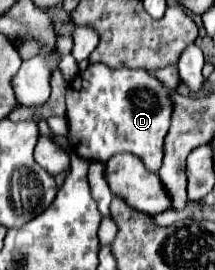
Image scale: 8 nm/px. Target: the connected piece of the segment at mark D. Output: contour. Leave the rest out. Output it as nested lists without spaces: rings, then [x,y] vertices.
[[[90,64],[84,72],[80,72],[68,86],[66,92],[66,120],[68,120],[68,142],[72,148],[78,146],[78,156],[90,162],[104,162],[114,154],[130,152],[138,156],[144,166],[150,172],[158,172],[162,166],[162,150],[164,150],[164,138],[170,128],[170,116],[172,116],[174,104],[170,100],[170,88],[166,88],[158,78],[154,78],[148,70],[130,70],[130,68],[118,68],[112,70],[104,64]]]

